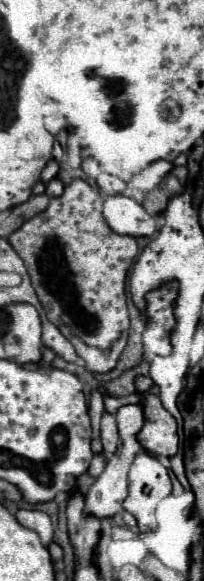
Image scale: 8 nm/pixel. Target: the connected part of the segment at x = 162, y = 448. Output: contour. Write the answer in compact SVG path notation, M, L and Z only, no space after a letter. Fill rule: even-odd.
M142 393L144 427L138 431L140 445L154 455L172 457L178 451L178 435L174 417L162 407L160 399L152 393Z

